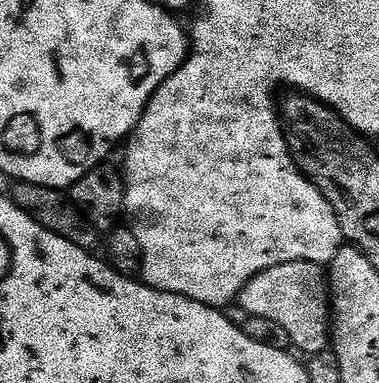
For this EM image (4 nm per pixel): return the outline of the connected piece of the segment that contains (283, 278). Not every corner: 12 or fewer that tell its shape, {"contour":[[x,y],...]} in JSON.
{"contour":[[311,261],[257,273],[236,302],[288,331],[299,354],[332,345],[328,273]]}

